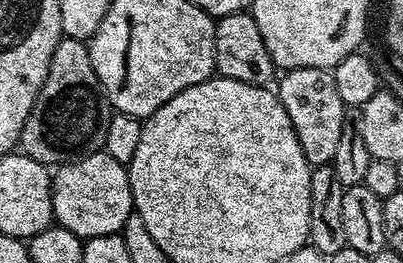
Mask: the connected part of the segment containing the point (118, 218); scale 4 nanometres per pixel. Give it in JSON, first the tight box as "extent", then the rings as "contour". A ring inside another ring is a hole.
{"extent":[52,151,135,239],"contour":[[[103,151],[68,161],[52,174],[52,179],[56,224],[76,237],[88,239],[121,233],[127,219],[135,212],[128,168]]]}

